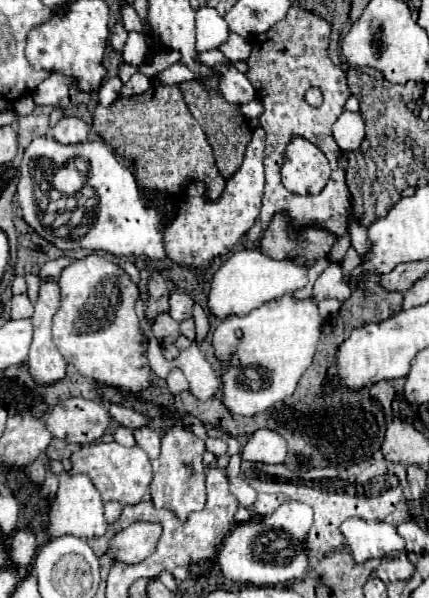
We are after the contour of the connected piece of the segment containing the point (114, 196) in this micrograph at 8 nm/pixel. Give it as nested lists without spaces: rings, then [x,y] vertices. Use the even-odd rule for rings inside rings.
[[[39,136],[25,148],[21,168],[19,168],[21,174],[19,174],[19,184],[17,184],[17,202],[21,206],[23,220],[37,234],[45,234],[47,242],[61,246],[61,250],[69,248],[69,242],[65,242],[63,238],[57,238],[53,230],[45,230],[45,226],[41,226],[41,218],[37,218],[37,202],[33,202],[33,166],[37,166],[37,158],[45,158],[45,162],[49,162],[49,166],[57,170],[57,174],[53,174],[53,182],[57,182],[57,190],[69,190],[69,186],[93,186],[93,190],[97,190],[99,212],[89,232],[80,237],[75,242],[75,246],[81,246],[93,252],[103,250],[115,256],[129,256],[129,254],[145,256],[155,262],[167,258],[165,248],[163,248],[163,226],[161,226],[161,218],[157,210],[145,202],[145,198],[139,192],[133,172],[119,164],[119,160],[113,154],[113,148],[109,148],[103,140],[65,146],[53,140],[51,136]],[[73,158],[81,158],[89,164],[89,170],[87,170],[89,178],[77,178],[73,170],[65,170],[65,162],[73,162]]]

